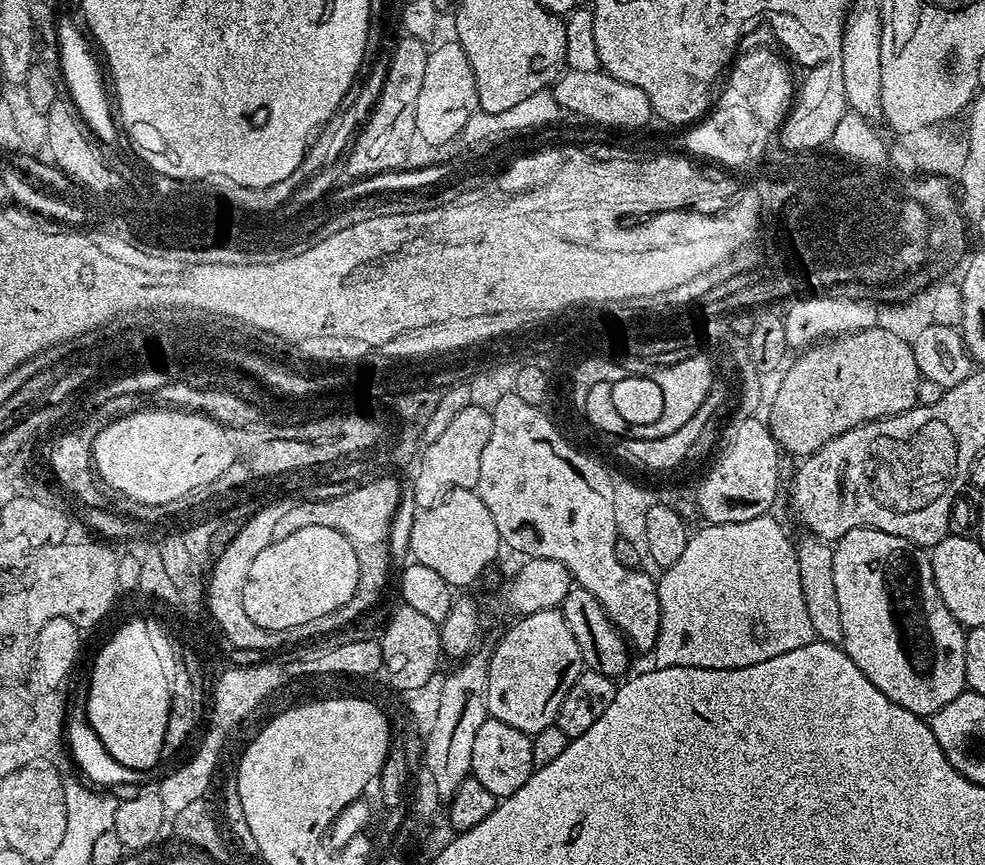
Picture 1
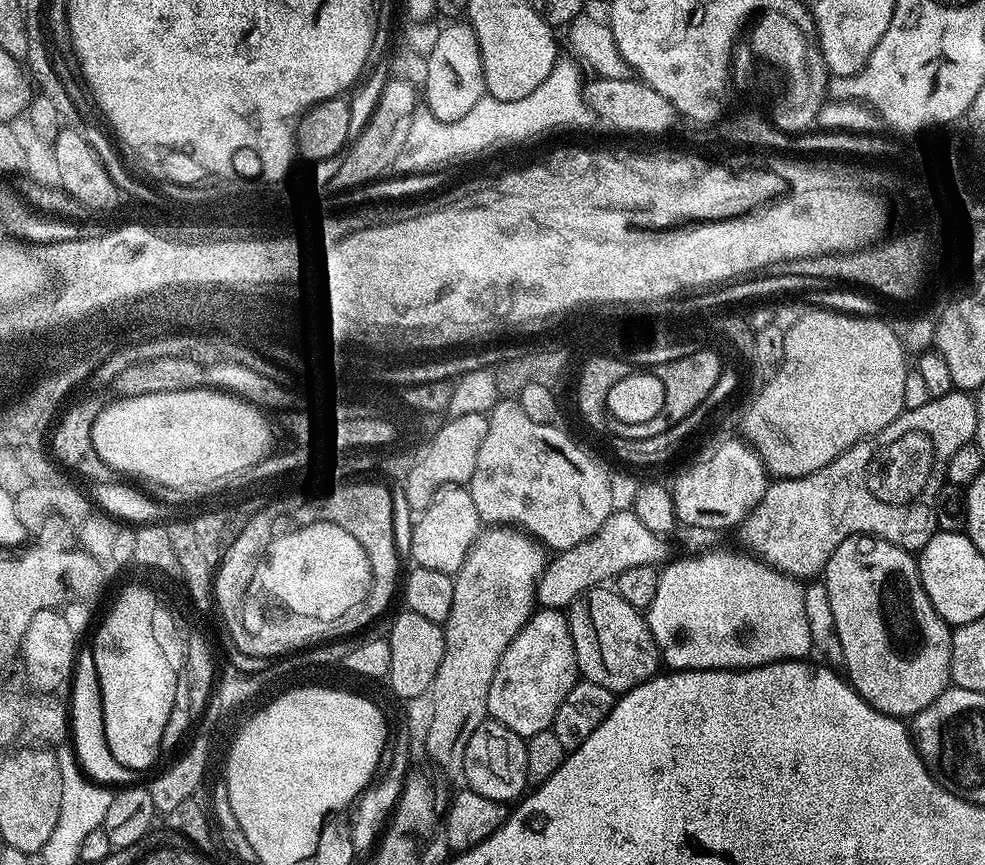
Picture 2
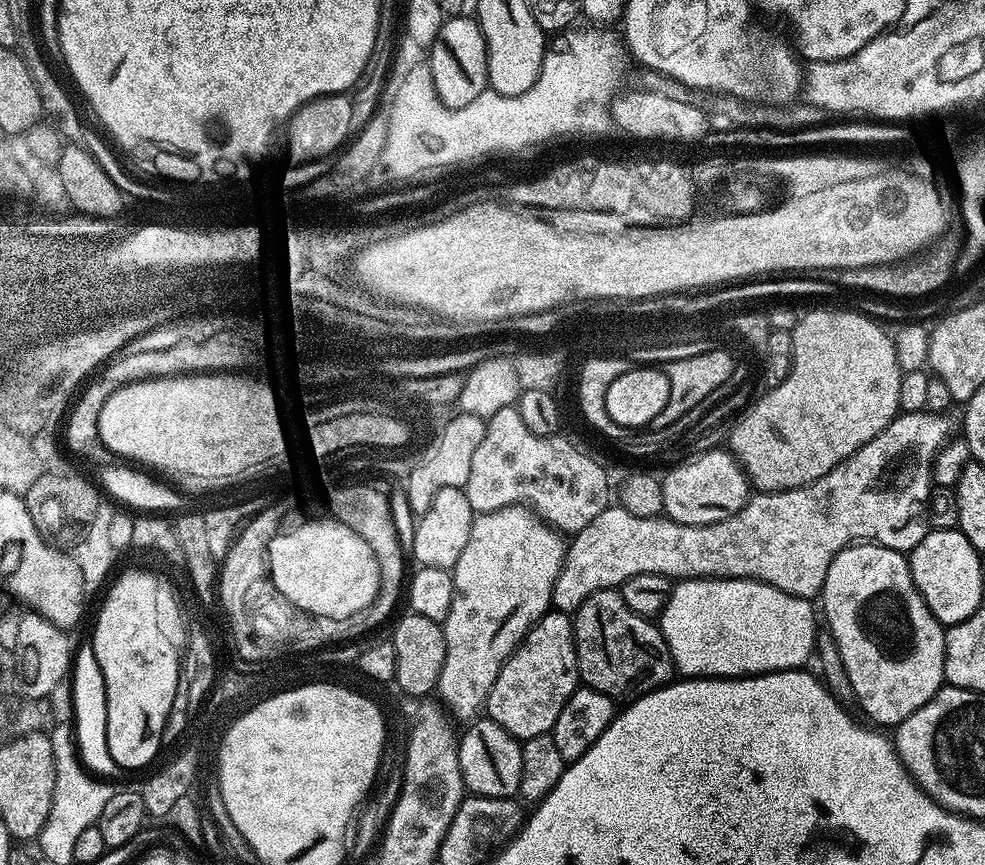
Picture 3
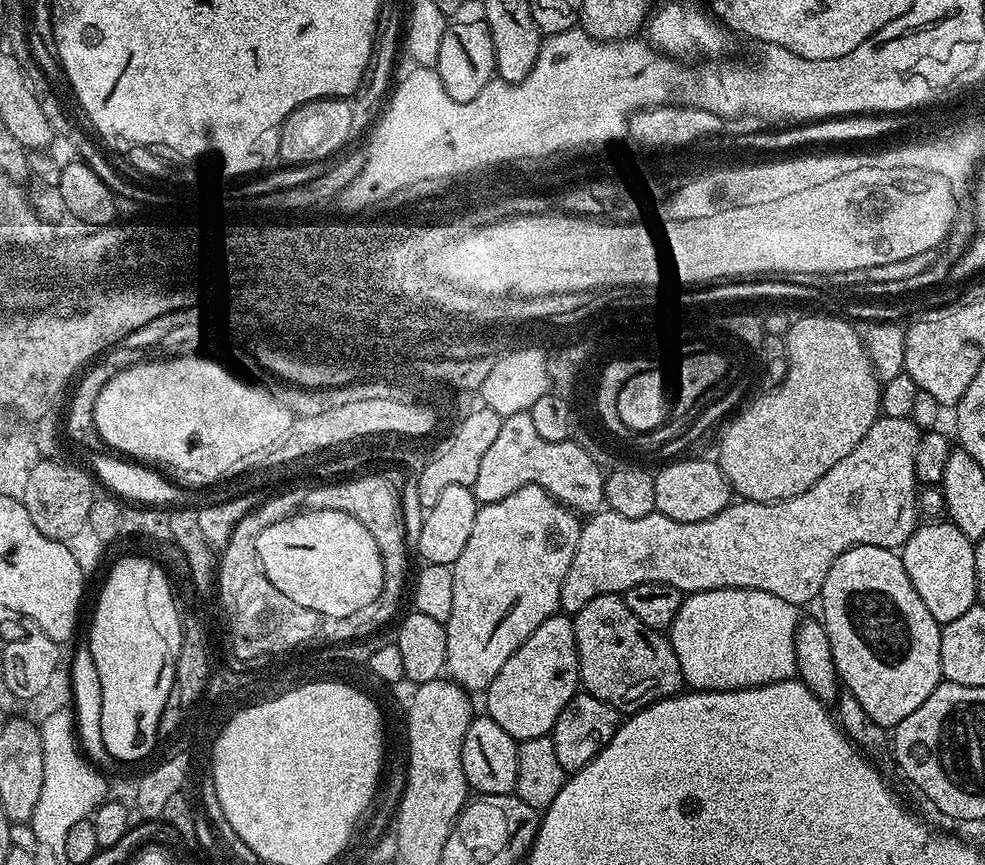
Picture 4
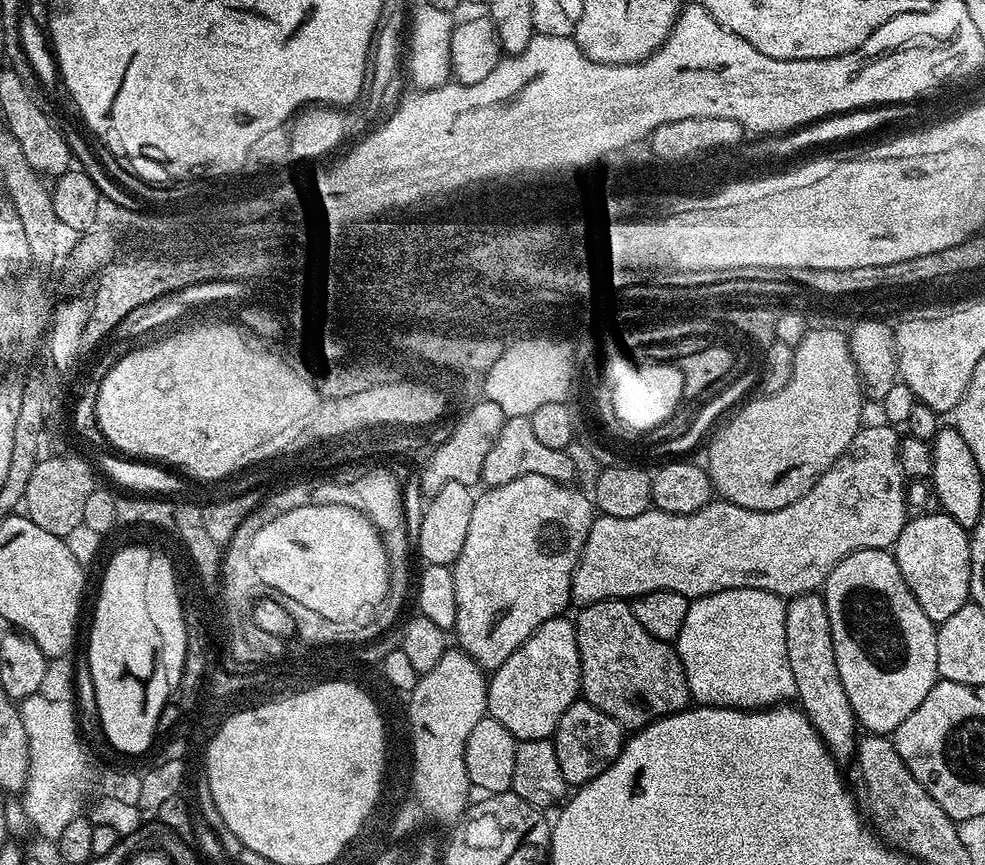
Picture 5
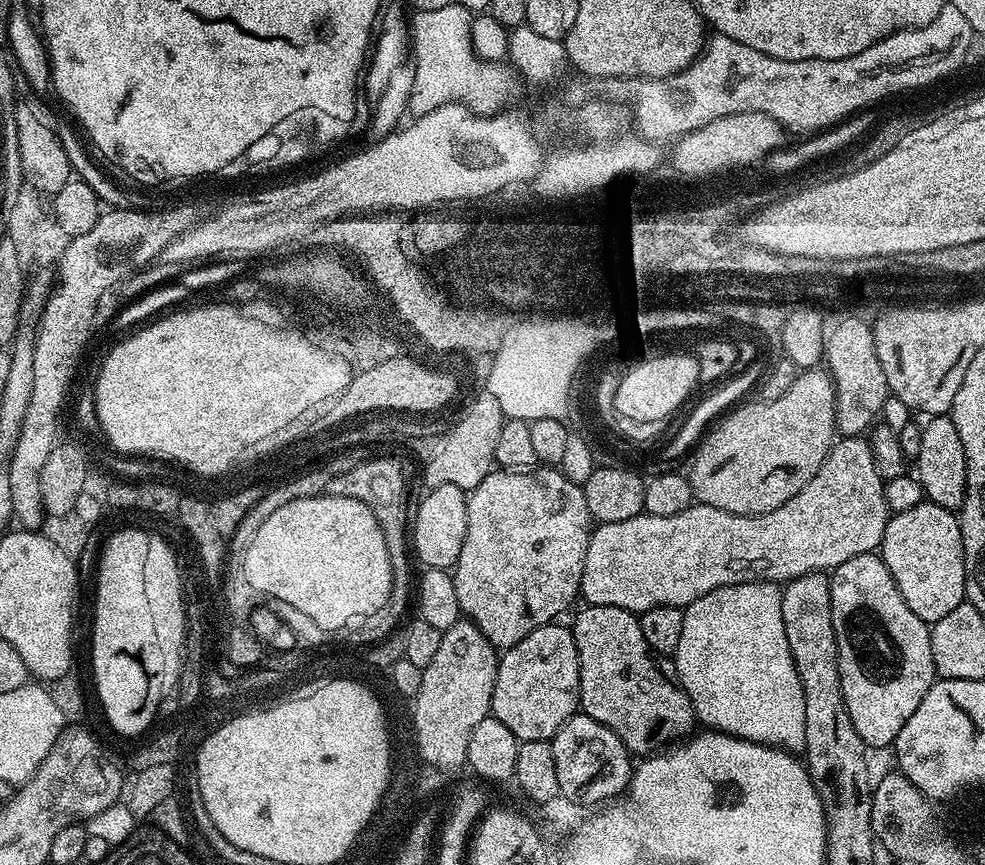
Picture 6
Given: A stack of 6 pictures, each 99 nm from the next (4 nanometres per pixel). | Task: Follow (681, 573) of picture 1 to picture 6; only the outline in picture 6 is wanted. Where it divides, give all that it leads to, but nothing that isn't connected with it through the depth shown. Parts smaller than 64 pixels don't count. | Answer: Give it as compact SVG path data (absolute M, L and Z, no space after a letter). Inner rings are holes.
M731 584L710 590L710 594L688 605L682 618L682 639L674 657L674 676L690 698L701 725L743 740L800 750L806 738L806 698L790 654L790 642L786 642L780 594L781 589L775 584Z

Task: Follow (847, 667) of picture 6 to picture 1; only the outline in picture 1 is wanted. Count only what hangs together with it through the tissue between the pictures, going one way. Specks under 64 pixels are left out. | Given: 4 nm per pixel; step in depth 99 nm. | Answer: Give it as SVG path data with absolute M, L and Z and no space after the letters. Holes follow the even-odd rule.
M873 528L850 530L834 544L834 587L838 593L838 607L842 613L844 652L854 662L854 666L858 666L858 670L862 670L862 674L866 674L866 678L870 678L870 682L874 682L874 686L878 686L878 690L882 690L882 694L890 698L890 702L910 710L918 717L930 718L938 710L942 710L942 706L954 702L954 698L958 698L966 691L966 646L964 645L966 629L963 624L956 621L954 614L950 614L950 610L946 610L946 602L942 602L942 594L938 594L938 586L934 582L932 561L925 549L919 548L914 542L906 542L906 538L898 538L882 530Z

